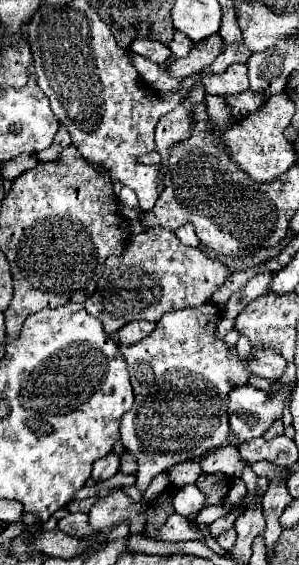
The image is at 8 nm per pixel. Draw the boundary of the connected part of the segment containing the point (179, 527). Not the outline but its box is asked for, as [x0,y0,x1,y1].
[155,514,197,542]

